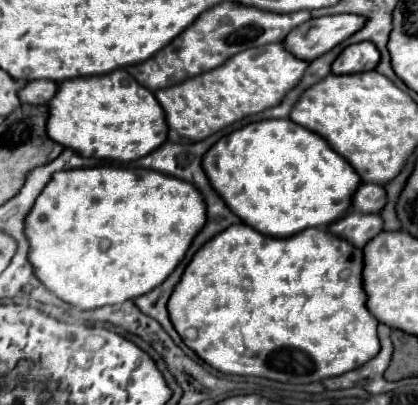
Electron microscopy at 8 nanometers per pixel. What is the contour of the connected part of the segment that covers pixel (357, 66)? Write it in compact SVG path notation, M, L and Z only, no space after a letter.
M370 41L354 43L348 45L338 59L332 63L332 73L336 75L348 75L348 73L360 73L360 71L370 71L378 65L380 53Z

